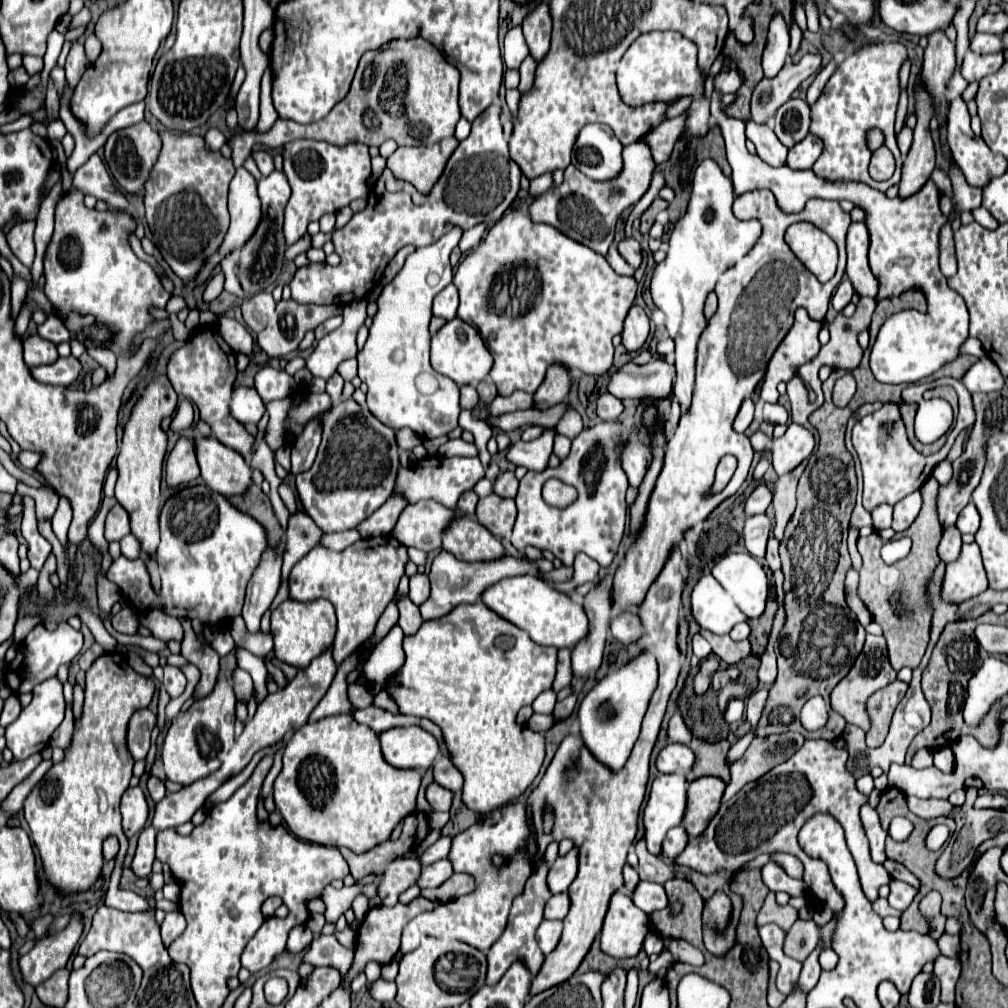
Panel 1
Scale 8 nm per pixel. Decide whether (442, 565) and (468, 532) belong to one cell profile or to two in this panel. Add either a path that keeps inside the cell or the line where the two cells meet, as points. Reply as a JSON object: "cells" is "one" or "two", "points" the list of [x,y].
{"cells":"two","points":[[442,549],[452,552],[453,556],[455,556],[457,560],[470,563],[494,562],[495,560],[500,560],[501,558],[504,558],[507,555]]}

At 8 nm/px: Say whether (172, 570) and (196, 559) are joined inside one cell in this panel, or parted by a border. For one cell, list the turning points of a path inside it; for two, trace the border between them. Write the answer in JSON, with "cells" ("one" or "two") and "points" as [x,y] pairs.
{"cells":"one","points":[[195,572]]}

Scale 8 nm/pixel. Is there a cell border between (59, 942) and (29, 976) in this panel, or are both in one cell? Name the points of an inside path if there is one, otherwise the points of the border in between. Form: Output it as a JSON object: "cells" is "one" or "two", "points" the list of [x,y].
{"cells":"one","points":[[39,967],[31,977]]}

